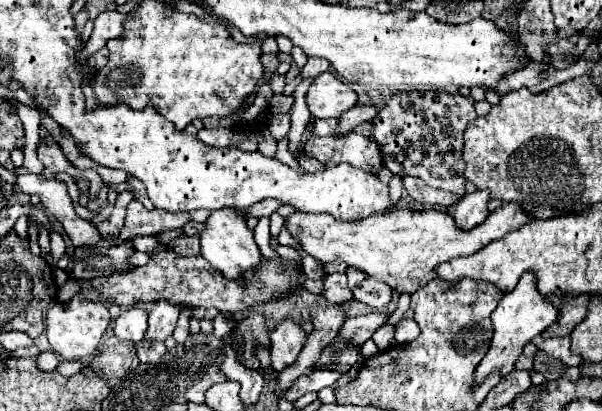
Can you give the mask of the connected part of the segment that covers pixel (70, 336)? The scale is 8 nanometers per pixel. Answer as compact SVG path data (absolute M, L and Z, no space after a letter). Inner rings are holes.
M73 297L67 303L57 303L49 309L49 313L45 315L45 335L53 347L53 351L61 357L61 359L85 359L89 357L97 345L101 343L101 337L105 333L105 329L109 327L111 315L109 309L99 303L99 301L89 301L83 297Z

